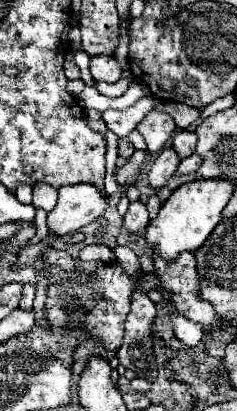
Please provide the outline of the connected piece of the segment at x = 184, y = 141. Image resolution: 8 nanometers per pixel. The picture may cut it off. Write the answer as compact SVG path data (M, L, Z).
M179 131L173 141L171 141L171 147L177 151L177 155L183 159L183 157L189 157L195 153L195 143L197 143L197 135L193 131Z

